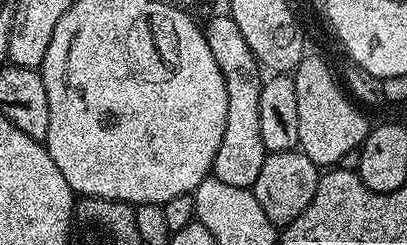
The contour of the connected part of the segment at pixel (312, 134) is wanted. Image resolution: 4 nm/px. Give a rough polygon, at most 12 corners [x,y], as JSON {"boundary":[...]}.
{"boundary":[[306,53],[292,72],[299,150],[340,164],[371,130],[333,71]]}

